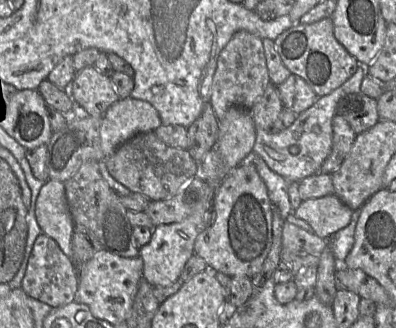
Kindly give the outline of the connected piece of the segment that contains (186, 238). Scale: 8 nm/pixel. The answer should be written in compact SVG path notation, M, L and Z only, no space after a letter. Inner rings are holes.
M209 188L209 195L191 215L181 222L163 224L152 229L150 241L139 248L143 261L143 278L152 286L169 286L177 281L188 261L194 255L194 243L197 236L204 231L214 218L213 200L216 188ZM212 209L212 212L209 210Z

